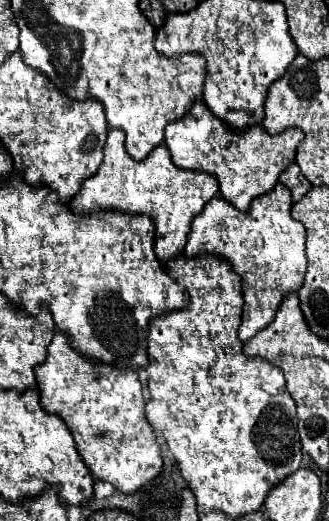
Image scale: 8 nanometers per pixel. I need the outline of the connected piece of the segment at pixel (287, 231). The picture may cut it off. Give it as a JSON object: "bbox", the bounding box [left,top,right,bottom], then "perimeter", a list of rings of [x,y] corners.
{"bbox":[183,184,307,342],"perimeter":[[[283,184],[253,200],[247,212],[239,212],[221,196],[215,196],[205,204],[201,214],[195,216],[189,240],[183,250],[187,258],[195,258],[199,252],[225,258],[233,272],[241,276],[243,286],[243,322],[239,326],[239,340],[249,342],[261,328],[269,326],[281,308],[281,300],[297,292],[303,284],[307,254],[305,254],[305,226],[291,218],[291,192]]]}

